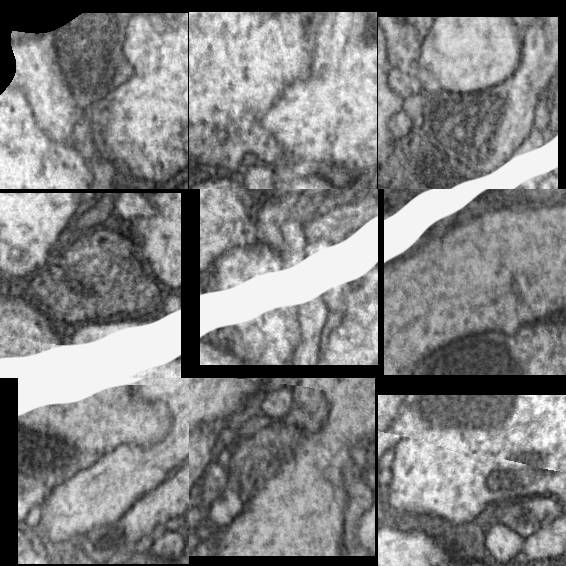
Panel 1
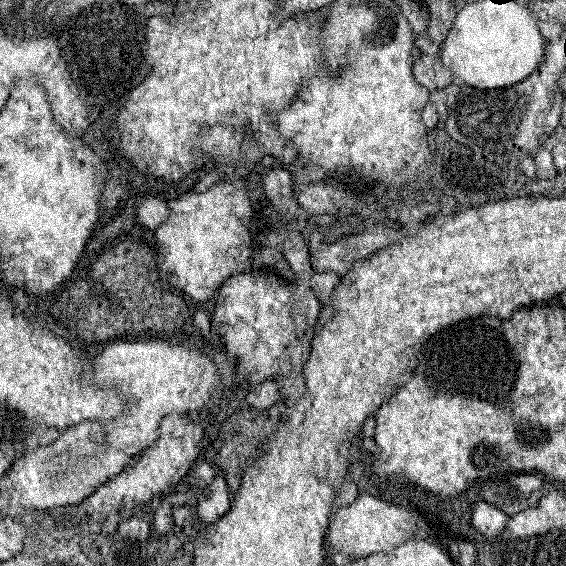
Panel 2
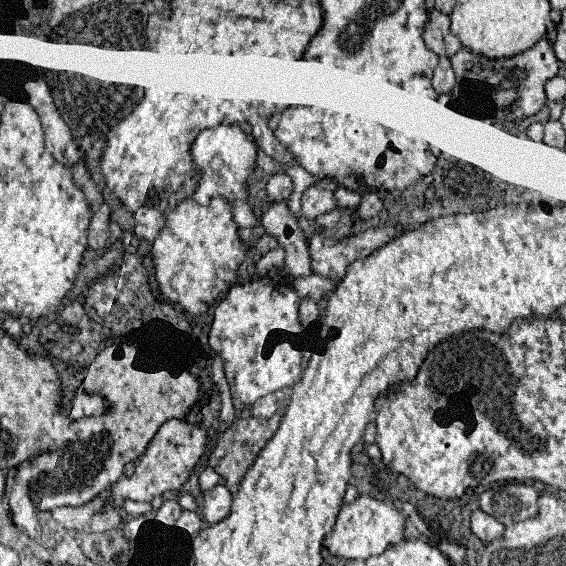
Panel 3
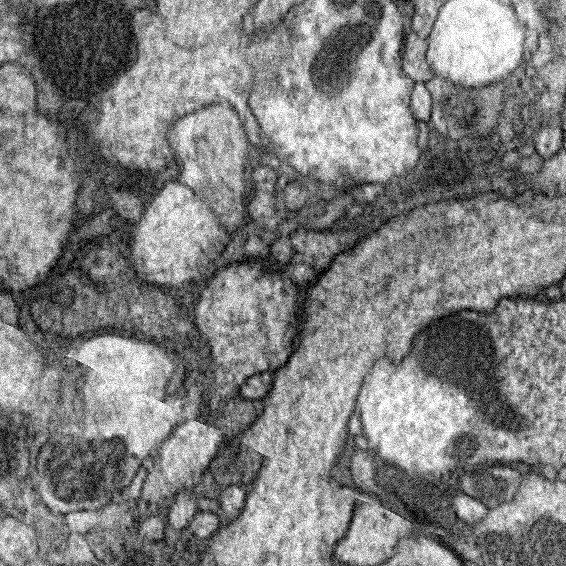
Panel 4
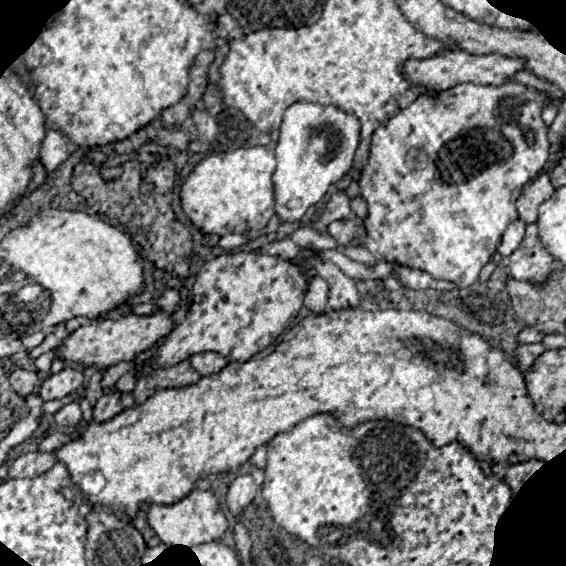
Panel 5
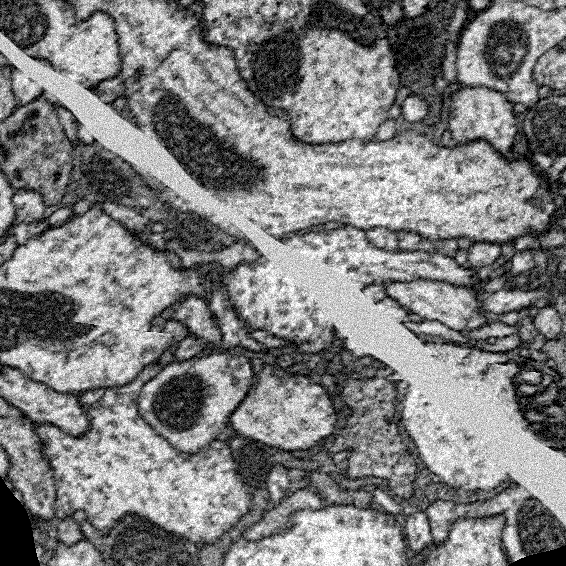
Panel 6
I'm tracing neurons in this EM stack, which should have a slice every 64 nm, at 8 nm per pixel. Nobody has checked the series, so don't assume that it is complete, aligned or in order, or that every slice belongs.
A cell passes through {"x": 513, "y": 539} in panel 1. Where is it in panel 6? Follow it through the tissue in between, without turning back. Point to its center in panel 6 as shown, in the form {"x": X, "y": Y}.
{"x": 414, "y": 3}

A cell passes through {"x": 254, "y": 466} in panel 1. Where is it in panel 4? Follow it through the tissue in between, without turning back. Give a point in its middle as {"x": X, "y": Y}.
{"x": 234, "y": 419}

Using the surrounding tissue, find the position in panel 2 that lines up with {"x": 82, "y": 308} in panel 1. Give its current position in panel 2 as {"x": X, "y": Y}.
{"x": 110, "y": 326}

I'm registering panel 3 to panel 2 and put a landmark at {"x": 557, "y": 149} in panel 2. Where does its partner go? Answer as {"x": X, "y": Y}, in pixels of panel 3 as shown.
{"x": 565, "y": 116}

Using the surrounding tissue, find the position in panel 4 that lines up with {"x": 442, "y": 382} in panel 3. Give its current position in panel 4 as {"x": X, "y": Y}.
{"x": 428, "y": 365}

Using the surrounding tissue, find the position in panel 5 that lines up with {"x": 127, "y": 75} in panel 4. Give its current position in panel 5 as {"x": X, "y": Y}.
{"x": 293, "y": 37}

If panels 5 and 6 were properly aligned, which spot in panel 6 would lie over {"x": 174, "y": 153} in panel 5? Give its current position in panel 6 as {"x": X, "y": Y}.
{"x": 316, "y": 465}

